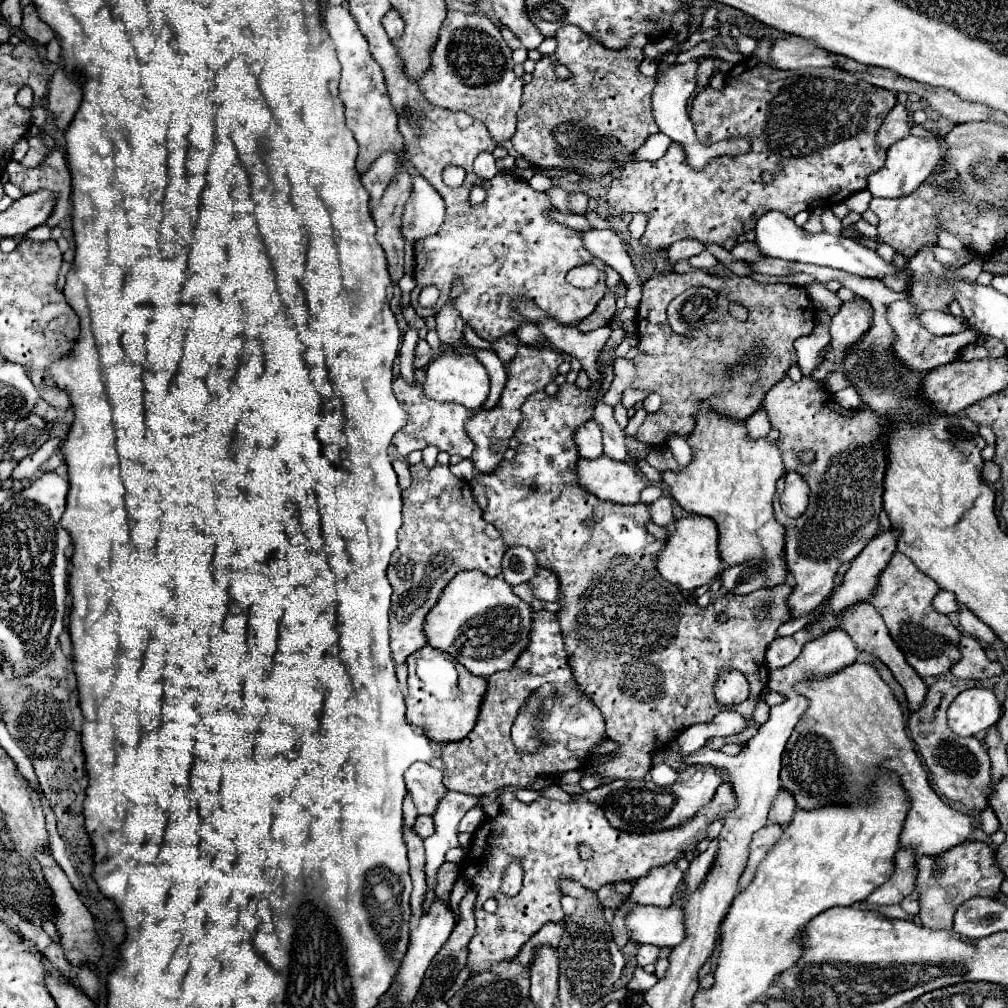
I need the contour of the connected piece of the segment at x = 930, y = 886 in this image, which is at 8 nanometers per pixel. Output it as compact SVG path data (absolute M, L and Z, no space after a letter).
M969 840L957 844L957 848L943 852L941 856L923 856L917 862L917 890L921 894L921 926L925 928L943 928L949 930L953 924L955 910L973 896L999 898L999 886L1003 882L1003 872L999 870L993 850L985 842Z

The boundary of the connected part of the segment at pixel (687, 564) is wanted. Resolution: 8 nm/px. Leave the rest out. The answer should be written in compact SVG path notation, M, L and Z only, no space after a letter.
M687 516L675 520L675 530L667 536L663 552L657 554L657 570L681 590L697 590L703 584L711 584L725 568L717 550L717 536L717 526L711 518Z

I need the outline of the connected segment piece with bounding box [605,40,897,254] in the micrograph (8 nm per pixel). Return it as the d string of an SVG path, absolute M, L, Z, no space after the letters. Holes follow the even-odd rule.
M761 40L761 46L749 58L731 68L725 88L703 88L703 92L695 96L689 112L695 122L695 134L703 144L713 144L733 136L749 138L751 150L745 156L721 156L713 160L709 168L695 172L689 168L681 144L671 142L663 158L655 162L629 162L621 168L621 176L611 182L605 200L615 214L623 216L627 212L643 212L647 216L647 230L641 238L641 246L647 254L667 250L673 242L683 238L697 238L731 250L737 244L737 238L743 232L753 230L765 212L779 210L793 218L801 210L813 210L817 206L831 208L833 204L839 204L851 194L867 188L869 174L877 172L885 164L885 150L877 146L875 134L885 116L897 104L895 94L863 80L853 82L853 76L847 72L843 78L825 80L775 70L769 66L769 46L769 40ZM763 172L769 172L773 182L765 184L761 180Z

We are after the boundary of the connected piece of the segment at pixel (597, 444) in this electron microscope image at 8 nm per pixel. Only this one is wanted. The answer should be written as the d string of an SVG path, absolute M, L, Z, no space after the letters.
M589 420L589 422L581 424L581 428L577 428L575 444L577 444L577 452L581 458L593 460L593 458L599 458L603 454L601 428L597 426L595 420Z

